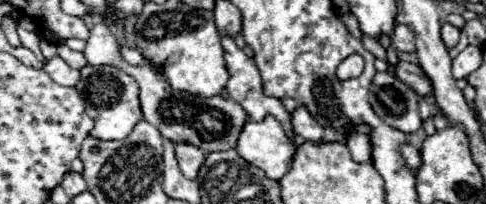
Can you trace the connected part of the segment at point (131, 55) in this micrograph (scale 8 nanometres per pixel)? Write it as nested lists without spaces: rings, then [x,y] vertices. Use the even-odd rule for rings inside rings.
[[[120,46],[120,56],[124,56],[124,60],[128,64],[144,64],[142,54],[136,48],[128,48],[128,46]]]

